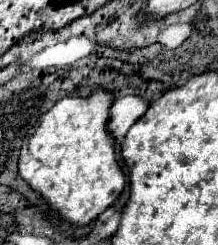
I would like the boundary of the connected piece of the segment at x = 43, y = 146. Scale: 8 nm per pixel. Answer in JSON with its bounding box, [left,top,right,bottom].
[19,89,125,227]

